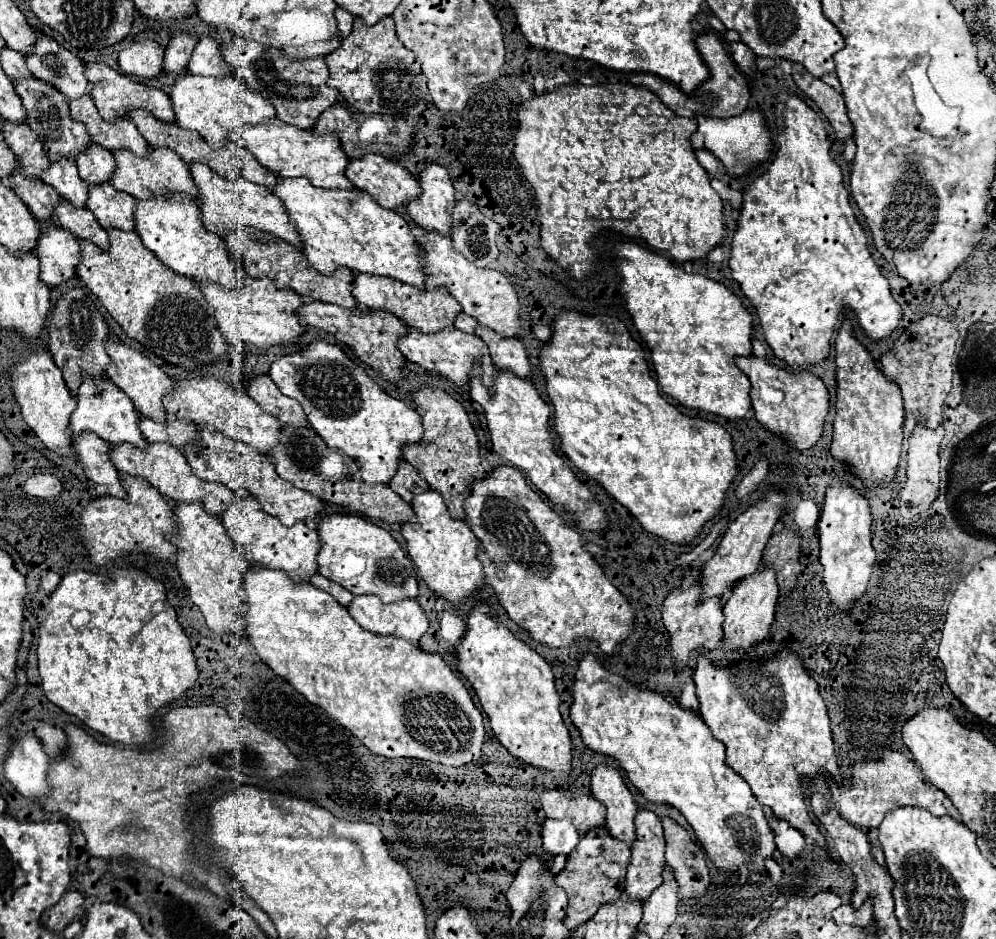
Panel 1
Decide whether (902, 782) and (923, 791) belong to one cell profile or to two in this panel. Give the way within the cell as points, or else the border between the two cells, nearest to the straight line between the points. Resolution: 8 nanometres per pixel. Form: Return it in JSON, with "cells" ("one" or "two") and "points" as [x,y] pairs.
{"cells":"one","points":[[913,787]]}

